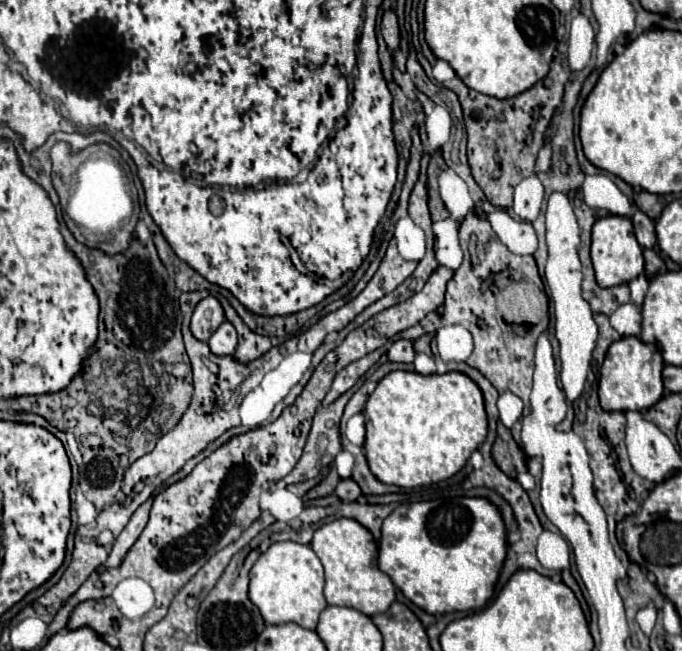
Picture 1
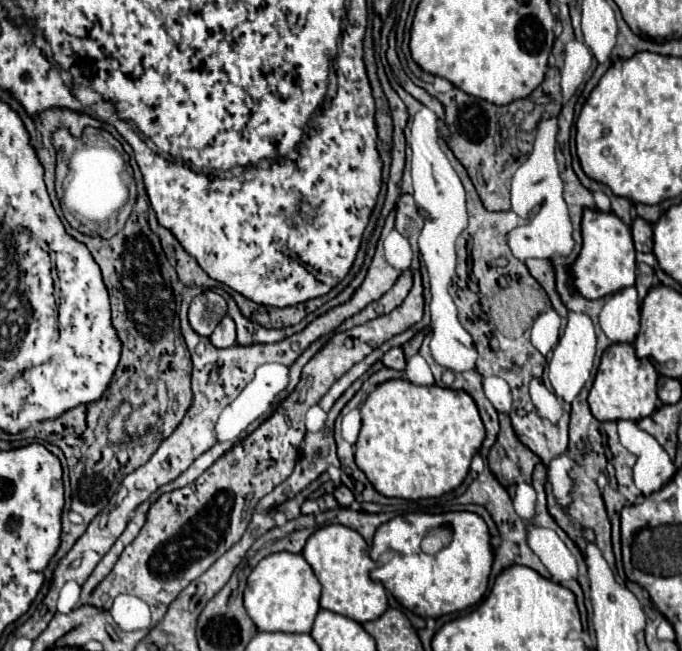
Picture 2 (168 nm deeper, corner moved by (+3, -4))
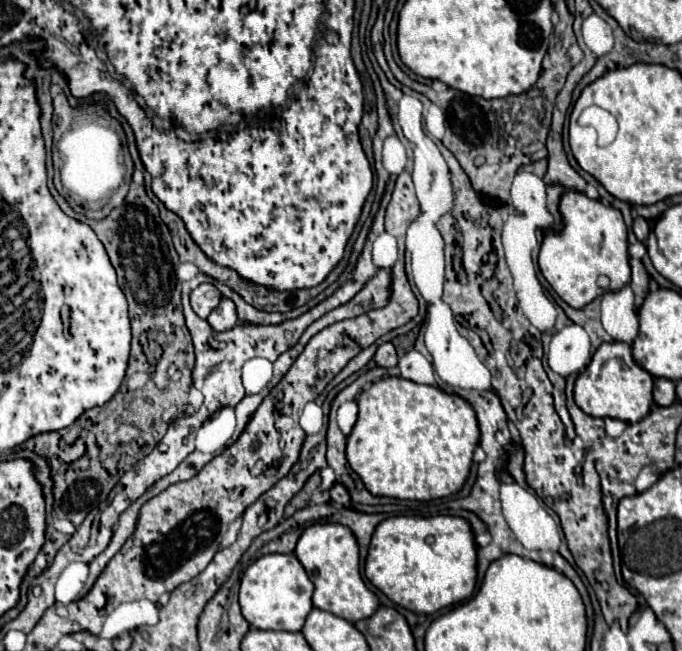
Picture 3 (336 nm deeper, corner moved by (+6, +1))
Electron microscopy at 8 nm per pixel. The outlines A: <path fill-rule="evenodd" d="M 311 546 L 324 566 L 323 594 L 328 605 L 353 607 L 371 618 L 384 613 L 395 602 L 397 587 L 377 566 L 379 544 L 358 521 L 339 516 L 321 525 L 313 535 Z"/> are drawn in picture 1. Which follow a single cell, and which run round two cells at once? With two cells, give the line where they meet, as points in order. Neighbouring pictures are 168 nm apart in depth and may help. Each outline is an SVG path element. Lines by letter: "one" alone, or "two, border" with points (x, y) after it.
A: one

